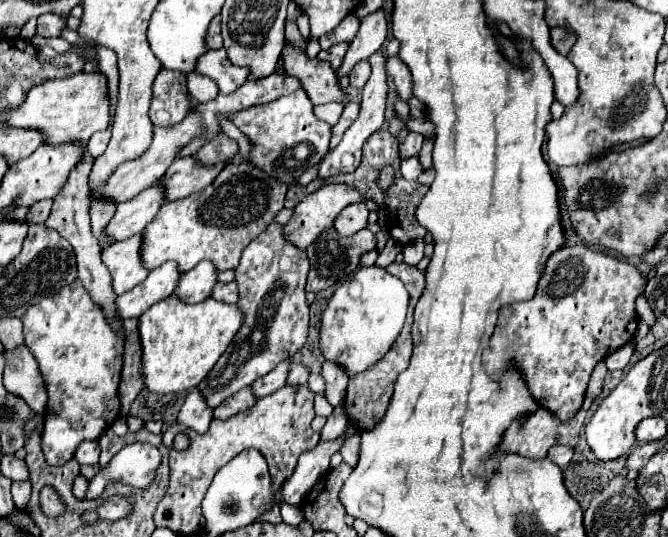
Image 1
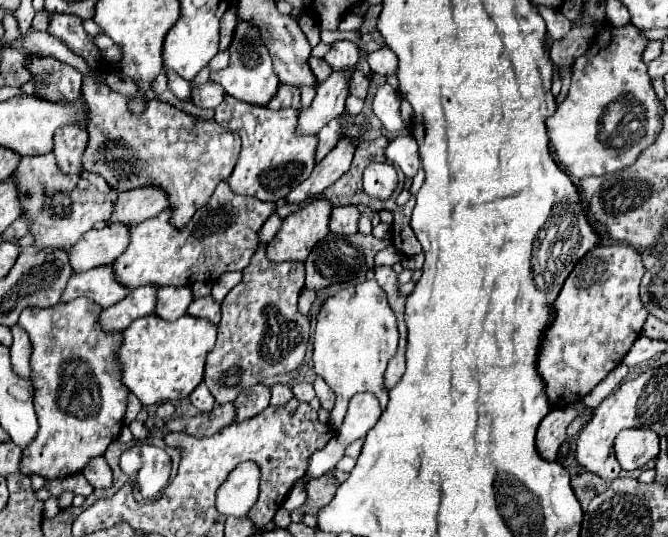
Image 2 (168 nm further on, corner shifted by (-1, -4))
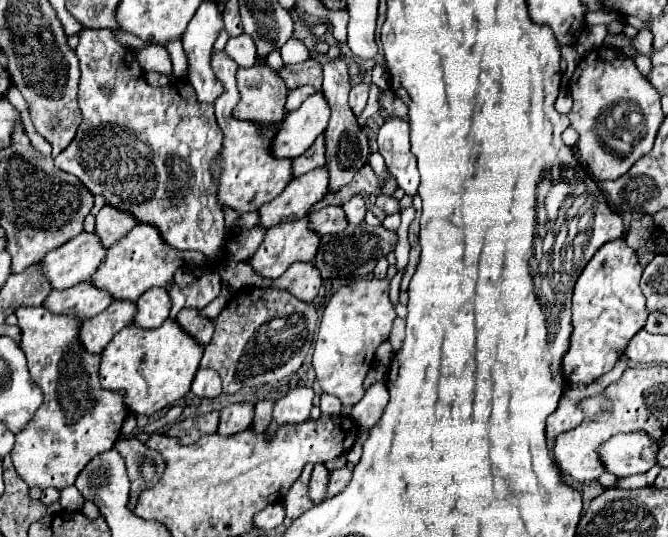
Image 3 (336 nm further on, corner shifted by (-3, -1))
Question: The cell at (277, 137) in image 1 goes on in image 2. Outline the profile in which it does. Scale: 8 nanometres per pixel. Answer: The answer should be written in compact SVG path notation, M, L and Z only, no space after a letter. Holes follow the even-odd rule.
M225 95L221 105L215 107L215 121L221 127L239 133L241 137L241 155L233 173L227 179L233 193L249 195L259 201L277 201L311 175L315 167L317 137L295 135L297 115L299 113L295 109L271 111L267 107L237 101L229 95Z

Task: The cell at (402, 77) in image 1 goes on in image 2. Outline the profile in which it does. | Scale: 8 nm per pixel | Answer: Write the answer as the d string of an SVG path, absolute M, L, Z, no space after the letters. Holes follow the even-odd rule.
M381 47L381 49L373 51L373 53L369 53L367 55L367 61L369 61L373 73L393 75L397 71L397 57L387 47Z

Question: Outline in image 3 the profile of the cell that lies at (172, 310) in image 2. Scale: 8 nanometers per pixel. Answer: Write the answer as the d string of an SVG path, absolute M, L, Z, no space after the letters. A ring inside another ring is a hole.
M151 288L137 300L137 316L133 320L135 326L155 328L169 318L171 312L171 296L165 288Z

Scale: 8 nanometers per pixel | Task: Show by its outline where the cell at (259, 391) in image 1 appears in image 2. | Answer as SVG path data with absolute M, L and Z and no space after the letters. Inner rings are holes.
M255 385L249 391L241 391L241 395L233 401L235 405L235 421L245 421L249 417L255 417L269 405L269 387Z

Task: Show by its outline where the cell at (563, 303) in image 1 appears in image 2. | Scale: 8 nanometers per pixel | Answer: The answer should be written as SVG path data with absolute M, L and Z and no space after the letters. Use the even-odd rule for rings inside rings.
M623 243L599 245L575 265L555 299L555 319L543 337L537 363L553 407L579 401L623 361L647 319L647 309L639 299L643 273L639 251ZM567 389L575 397L567 399Z

